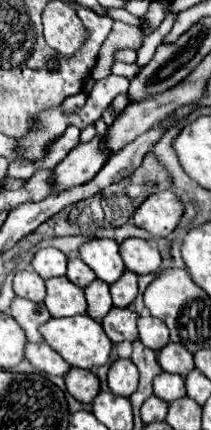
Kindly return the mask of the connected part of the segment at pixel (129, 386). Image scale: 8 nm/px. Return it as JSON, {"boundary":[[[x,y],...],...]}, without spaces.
{"boundary":[[[117,358],[107,372],[107,380],[113,394],[127,398],[137,390],[137,380],[139,380],[137,366],[131,360]]]}

